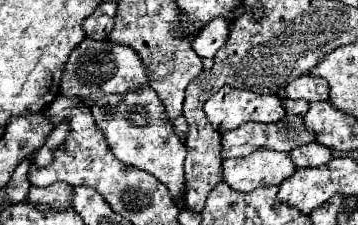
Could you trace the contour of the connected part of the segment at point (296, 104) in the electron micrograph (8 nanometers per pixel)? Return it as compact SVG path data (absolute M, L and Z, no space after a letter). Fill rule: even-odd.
M284 98L284 110L288 112L288 114L300 114L300 116L304 116L306 112L308 112L308 100L286 100Z

